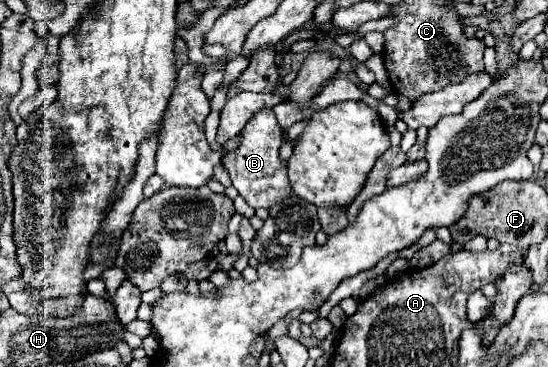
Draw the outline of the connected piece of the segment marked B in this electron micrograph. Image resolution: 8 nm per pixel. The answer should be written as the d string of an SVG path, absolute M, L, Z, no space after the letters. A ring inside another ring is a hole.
M272 110L256 112L240 132L240 146L222 156L222 164L232 178L232 186L252 208L272 208L274 204L286 200L290 196L291 184L288 178L288 168L278 158L278 150L282 144L284 132L278 126ZM264 190L270 194L266 196Z

